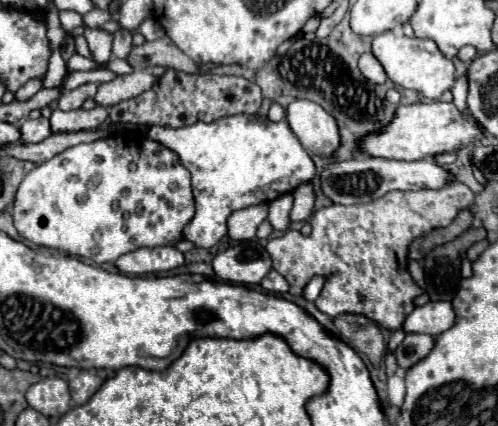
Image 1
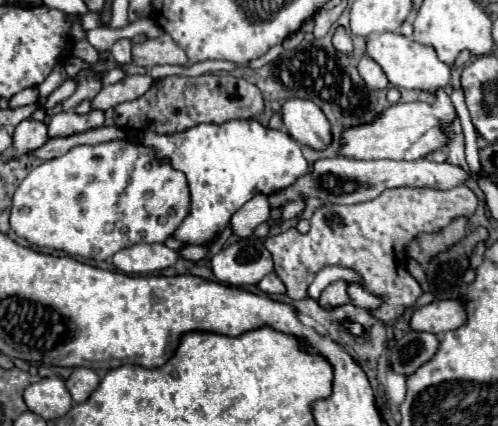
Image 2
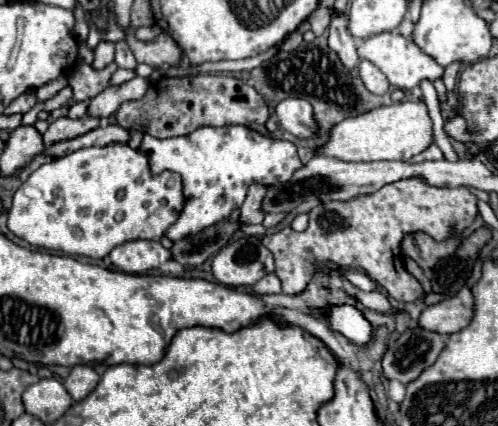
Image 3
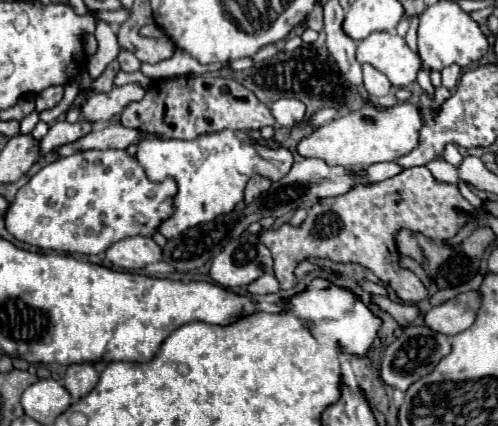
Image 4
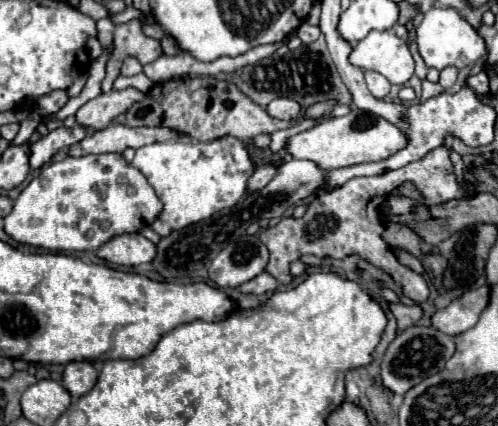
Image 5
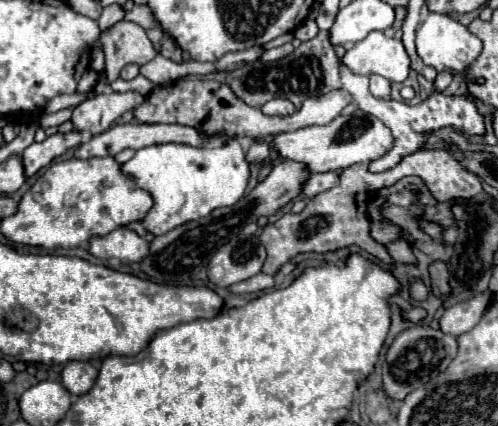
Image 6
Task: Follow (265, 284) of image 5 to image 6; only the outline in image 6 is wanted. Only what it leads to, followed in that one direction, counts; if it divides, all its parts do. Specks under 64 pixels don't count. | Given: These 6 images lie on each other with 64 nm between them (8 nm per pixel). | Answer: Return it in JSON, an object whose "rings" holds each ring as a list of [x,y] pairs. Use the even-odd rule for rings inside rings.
{"rings":[[[256,274],[240,284],[232,284],[228,290],[234,292],[234,294],[252,294],[252,292],[260,292],[260,290],[268,290],[268,288],[274,288],[274,278],[268,276],[268,274]]]}

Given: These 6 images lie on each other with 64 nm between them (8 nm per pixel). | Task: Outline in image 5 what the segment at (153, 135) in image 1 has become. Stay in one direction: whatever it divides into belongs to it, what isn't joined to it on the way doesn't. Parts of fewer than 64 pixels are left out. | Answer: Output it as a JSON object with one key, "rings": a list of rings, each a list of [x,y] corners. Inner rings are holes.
{"rings":[[[224,136],[214,142],[176,140],[148,144],[136,150],[130,166],[146,176],[148,184],[164,204],[162,212],[150,224],[160,236],[168,236],[174,230],[204,220],[222,208],[232,208],[242,198],[246,182],[254,172],[248,150],[234,136]]]}

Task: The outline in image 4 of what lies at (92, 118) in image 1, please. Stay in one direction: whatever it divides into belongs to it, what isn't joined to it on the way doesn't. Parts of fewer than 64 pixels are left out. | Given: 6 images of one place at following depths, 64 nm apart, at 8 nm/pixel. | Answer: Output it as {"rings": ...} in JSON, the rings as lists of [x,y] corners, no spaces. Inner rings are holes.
{"rings":[[[78,120],[76,124],[56,122],[54,126],[50,126],[48,134],[40,140],[40,156],[46,156],[48,152],[52,152],[52,150],[56,150],[68,142],[80,140],[90,130],[92,130],[92,124],[88,124],[86,120]]]}

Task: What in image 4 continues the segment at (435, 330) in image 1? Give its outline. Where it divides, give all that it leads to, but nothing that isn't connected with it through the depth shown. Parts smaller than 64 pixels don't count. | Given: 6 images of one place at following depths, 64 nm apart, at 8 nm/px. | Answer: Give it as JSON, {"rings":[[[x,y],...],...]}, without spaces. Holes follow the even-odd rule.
{"rings":[[[478,290],[464,292],[440,306],[434,306],[424,316],[424,322],[428,324],[428,328],[432,328],[436,332],[454,336],[454,334],[468,330],[474,324],[480,306],[482,306],[482,296]]]}

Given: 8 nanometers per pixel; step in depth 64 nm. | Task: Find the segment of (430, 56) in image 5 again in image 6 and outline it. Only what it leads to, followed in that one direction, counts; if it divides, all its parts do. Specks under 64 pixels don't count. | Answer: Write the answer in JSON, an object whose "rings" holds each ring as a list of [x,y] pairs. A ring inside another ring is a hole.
{"rings":[[[430,12],[416,34],[416,50],[418,50],[418,56],[422,58],[422,62],[426,66],[432,66],[438,74],[440,72],[460,74],[468,64],[472,64],[472,60],[476,60],[480,56],[482,42],[472,32],[468,32],[466,26],[458,24],[452,16]]]}

